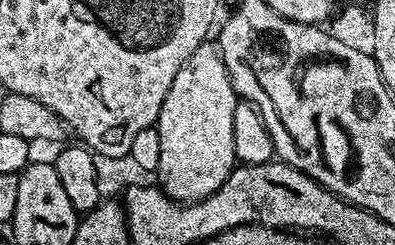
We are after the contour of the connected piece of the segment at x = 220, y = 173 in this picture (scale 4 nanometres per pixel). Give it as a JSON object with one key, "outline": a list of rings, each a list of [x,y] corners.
{"outline":[[[212,43],[199,45],[178,75],[174,75],[174,83],[170,83],[160,118],[154,126],[162,154],[154,177],[167,197],[185,203],[200,201],[214,195],[214,191],[226,183],[238,164],[234,155],[234,107],[237,100],[219,48]]]}

